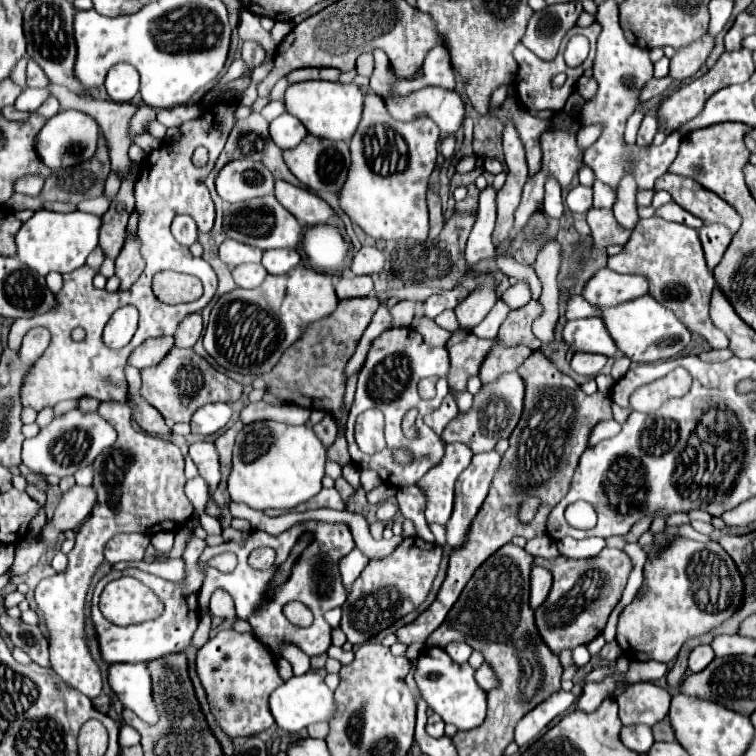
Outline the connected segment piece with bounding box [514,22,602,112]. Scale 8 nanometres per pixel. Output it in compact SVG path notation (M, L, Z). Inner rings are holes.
M594 22L594 24L588 26L588 28L578 28L578 26L576 26L572 32L568 32L566 40L568 40L572 34L576 34L576 32L584 34L584 36L590 40L590 56L588 56L588 60L586 60L582 66L578 66L578 68L566 66L566 62L564 62L564 58L562 58L562 52L560 52L554 60L542 60L542 58L534 56L530 50L526 50L526 46L522 46L520 42L518 42L518 46L514 48L514 60L518 62L518 72L516 72L516 78L514 78L514 88L516 88L518 100L520 100L528 110L554 110L554 112L562 110L564 104L566 104L566 100L568 100L568 96L570 96L572 90L574 90L576 80L582 76L582 72L584 72L586 68L592 66L596 40L598 40L598 36L600 36L600 32L602 32L602 26L600 26L598 22ZM560 72L564 72L568 78L566 78L566 84L564 84L562 88L554 90L554 88L550 86L550 80L552 80L552 76L556 76L556 74L560 74Z

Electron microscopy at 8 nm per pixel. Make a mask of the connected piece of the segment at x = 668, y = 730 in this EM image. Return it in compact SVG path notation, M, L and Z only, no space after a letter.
M666 720L654 724L652 726L652 732L654 732L654 740L656 742L674 742L676 740L674 738L674 730L672 730L672 726Z

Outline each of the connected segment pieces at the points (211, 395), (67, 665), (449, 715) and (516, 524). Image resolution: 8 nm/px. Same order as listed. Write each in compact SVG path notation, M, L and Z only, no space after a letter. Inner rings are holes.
M172 348L164 360L156 366L140 370L142 398L152 404L166 420L172 422L190 422L192 414L210 402L236 402L242 396L242 386L228 378L226 374L214 370L200 354L192 348Z
M100 404L98 414L118 432L118 440L114 446L104 450L96 460L94 460L94 488L98 490L98 502L90 516L84 520L80 530L76 532L76 546L68 554L68 568L62 574L56 574L52 578L46 578L38 584L36 588L36 602L44 614L44 622L50 630L50 664L54 672L62 676L62 680L88 698L96 698L102 690L102 676L92 660L88 646L84 642L84 600L86 600L86 590L90 586L90 580L96 572L96 568L104 560L104 546L106 542L120 534L120 532L142 532L142 534L154 534L160 530L178 530L182 528L190 516L194 506L184 494L184 456L178 446L174 446L168 440L162 440L158 436L146 434L142 430L136 430L130 422L130 406L128 404Z
M430 648L418 656L414 680L420 696L436 714L442 716L444 722L454 724L458 730L472 730L484 722L486 692L474 682L474 668L468 662L458 664L442 648Z
M540 350L532 352L518 366L518 374L522 376L526 386L524 410L518 426L510 434L510 446L502 456L500 468L496 470L496 476L490 484L486 502L474 516L466 534L466 542L460 548L452 548L448 572L438 590L436 600L414 622L396 630L396 638L402 644L424 644L426 638L444 622L448 610L458 600L462 588L466 586L474 570L498 548L508 544L514 536L524 536L526 540L530 540L534 536L546 534L546 516L562 500L562 492L568 492L570 478L578 466L578 460L588 448L588 436L592 428L598 422L612 418L612 400L606 394L596 392L592 396L586 396L580 386L566 374L558 372L556 366ZM530 496L538 498L540 506L532 522L524 524L518 518L518 510L522 502Z

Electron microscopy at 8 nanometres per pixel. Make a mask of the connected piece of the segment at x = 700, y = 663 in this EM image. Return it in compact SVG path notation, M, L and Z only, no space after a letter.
M698 646L692 650L690 654L690 660L688 660L688 668L692 672L700 672L704 670L710 662L714 660L714 650L710 646Z

